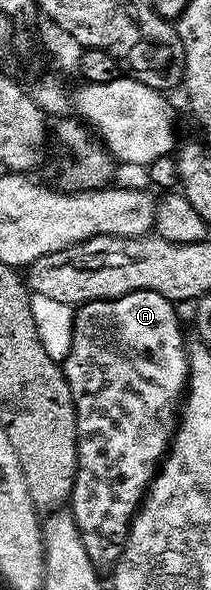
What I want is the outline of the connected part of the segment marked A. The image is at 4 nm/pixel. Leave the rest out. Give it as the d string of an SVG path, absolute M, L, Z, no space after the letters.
M137 290L112 300L90 300L75 308L75 321L73 322L73 342L67 357L61 362L65 378L69 382L69 390L73 394L75 413L77 414L77 474L75 485L71 491L69 511L77 524L81 534L81 542L85 542L85 554L89 554L89 562L97 570L114 569L115 564L123 553L123 543L127 540L127 530L131 527L131 519L139 510L143 497L147 494L155 473L161 461L167 455L171 440L175 436L177 427L177 413L181 408L181 401L187 390L187 350L188 345L183 344L183 328L179 325L179 316L175 313L176 305L161 294L153 290Z

